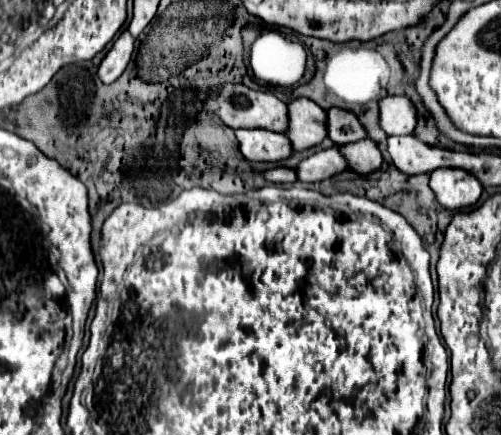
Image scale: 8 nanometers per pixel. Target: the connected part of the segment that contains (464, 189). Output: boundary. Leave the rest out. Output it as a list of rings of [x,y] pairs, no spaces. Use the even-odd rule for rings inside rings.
[[[463,169],[433,171],[429,187],[437,197],[437,203],[451,211],[475,205],[483,191],[481,183],[473,175],[467,175]]]

